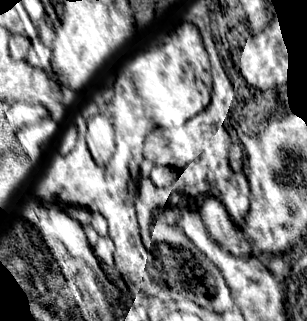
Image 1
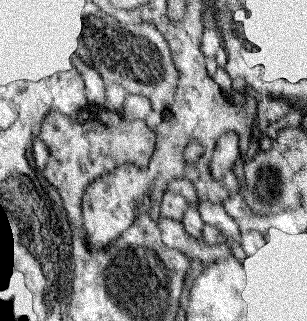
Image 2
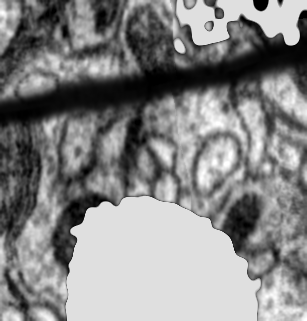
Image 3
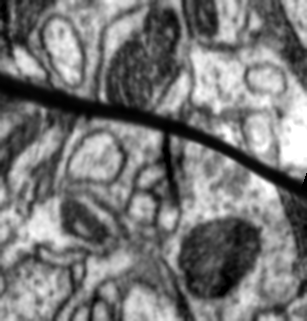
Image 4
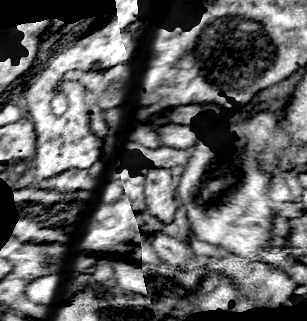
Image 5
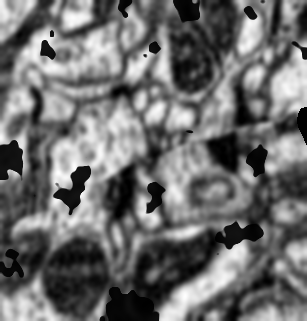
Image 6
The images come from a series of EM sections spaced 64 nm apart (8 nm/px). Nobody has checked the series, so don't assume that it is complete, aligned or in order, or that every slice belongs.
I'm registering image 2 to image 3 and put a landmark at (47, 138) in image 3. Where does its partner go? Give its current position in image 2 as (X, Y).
(68, 208)

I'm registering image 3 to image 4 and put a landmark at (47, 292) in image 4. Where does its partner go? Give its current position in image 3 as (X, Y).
(269, 303)

